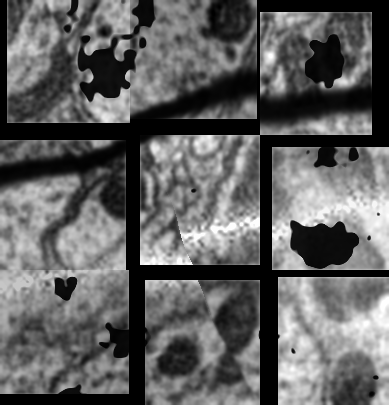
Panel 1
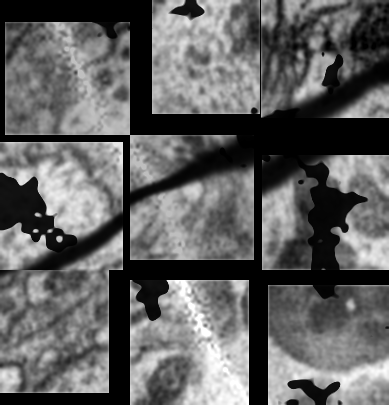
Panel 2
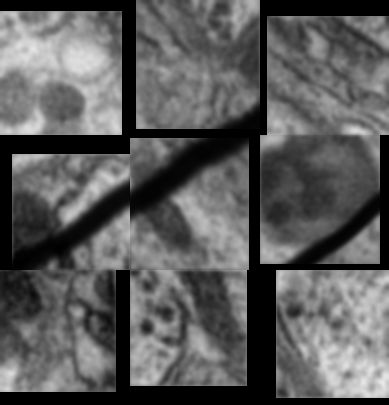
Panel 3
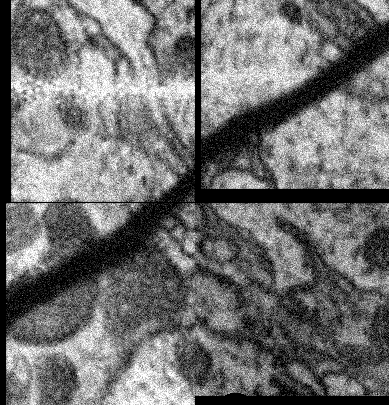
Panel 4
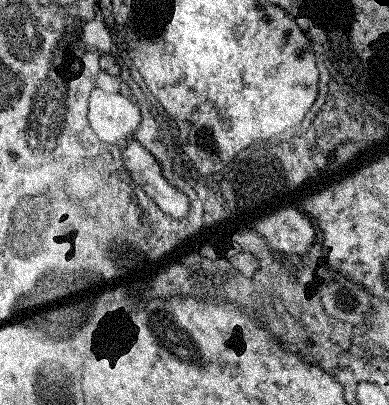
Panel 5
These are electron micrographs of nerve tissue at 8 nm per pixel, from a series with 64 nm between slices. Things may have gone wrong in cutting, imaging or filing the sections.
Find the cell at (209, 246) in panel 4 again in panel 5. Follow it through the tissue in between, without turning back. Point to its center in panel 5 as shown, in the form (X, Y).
(246, 264)

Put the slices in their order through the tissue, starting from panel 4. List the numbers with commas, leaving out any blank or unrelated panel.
4, 2, 3, 5, 1

